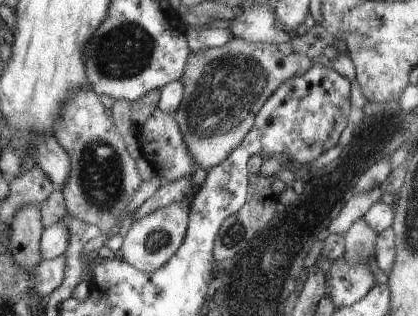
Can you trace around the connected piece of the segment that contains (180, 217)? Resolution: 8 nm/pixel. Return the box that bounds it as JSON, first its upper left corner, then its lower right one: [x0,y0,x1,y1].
[118,167,207,273]

